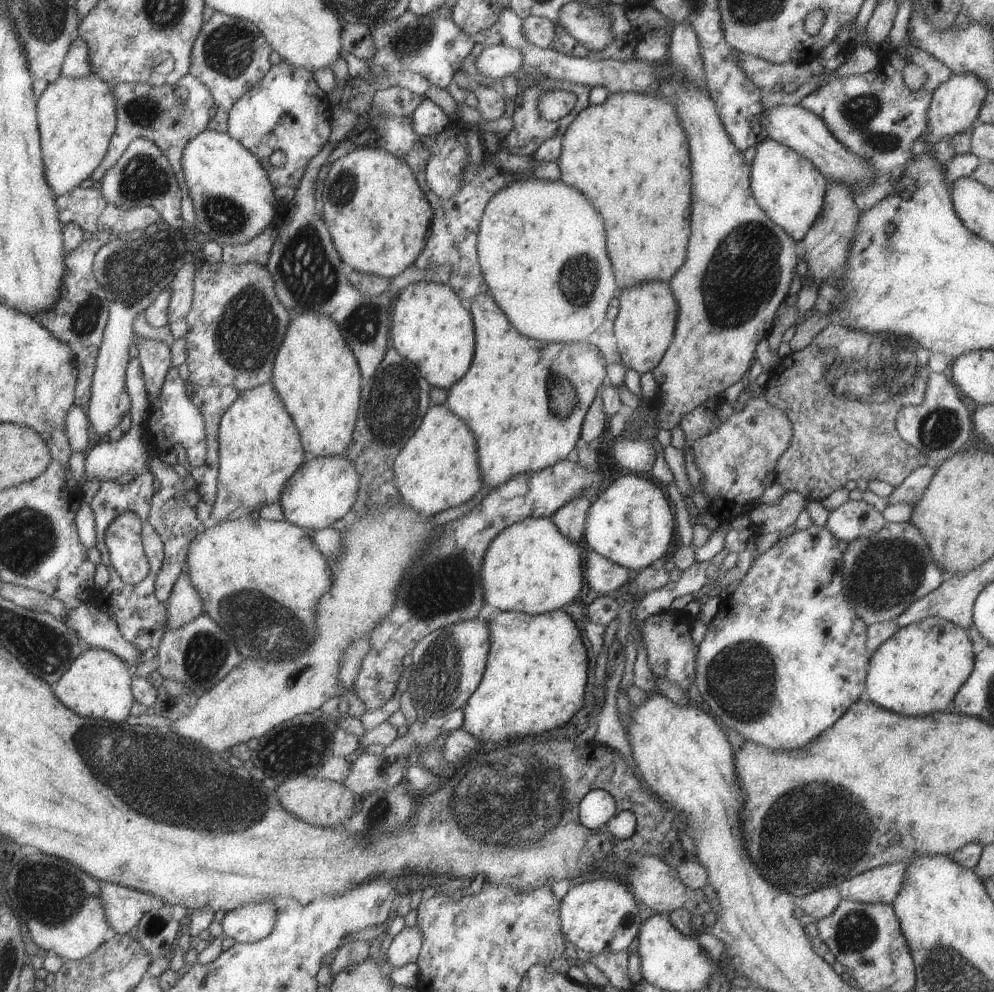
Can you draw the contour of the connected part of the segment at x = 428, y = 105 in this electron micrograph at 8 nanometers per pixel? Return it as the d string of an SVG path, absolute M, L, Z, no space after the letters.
M425 98L425 101L416 107L411 117L416 134L425 137L440 134L451 120L451 118L442 111L440 106L428 98Z

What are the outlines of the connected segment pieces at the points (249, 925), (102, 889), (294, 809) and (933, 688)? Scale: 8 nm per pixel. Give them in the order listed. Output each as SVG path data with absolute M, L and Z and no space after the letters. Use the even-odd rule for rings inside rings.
M248 903L225 914L222 936L231 936L239 943L255 943L266 938L276 924L279 903Z
M109 882L100 883L97 895L107 923L118 935L133 933L145 912L164 905L148 893Z
M300 775L286 779L275 790L284 809L303 821L321 827L340 827L352 818L358 797L344 783Z
M940 617L900 628L871 656L865 680L870 701L910 717L951 710L956 693L975 667L972 643L965 628Z

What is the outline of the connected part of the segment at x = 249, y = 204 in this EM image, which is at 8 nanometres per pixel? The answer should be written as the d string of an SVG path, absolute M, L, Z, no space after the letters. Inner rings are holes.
M206 129L188 142L182 155L186 186L196 211L194 230L218 244L241 245L260 234L276 214L276 196L262 163L228 131Z

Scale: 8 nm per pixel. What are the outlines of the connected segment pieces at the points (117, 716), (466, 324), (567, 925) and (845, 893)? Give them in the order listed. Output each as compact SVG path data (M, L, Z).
M90 647L72 661L54 686L54 694L66 708L80 716L121 723L131 714L135 701L132 679L133 668L124 659L109 650Z
M419 281L396 296L392 313L392 346L411 360L432 387L449 388L472 364L476 350L475 326L466 302L447 283Z
M602 878L570 888L559 908L560 928L566 940L582 950L600 954L604 951L627 951L638 936L642 924L640 909L632 890L625 884Z
M898 861L882 865L846 879L837 887L843 900L892 905L907 879L909 864L907 861Z

